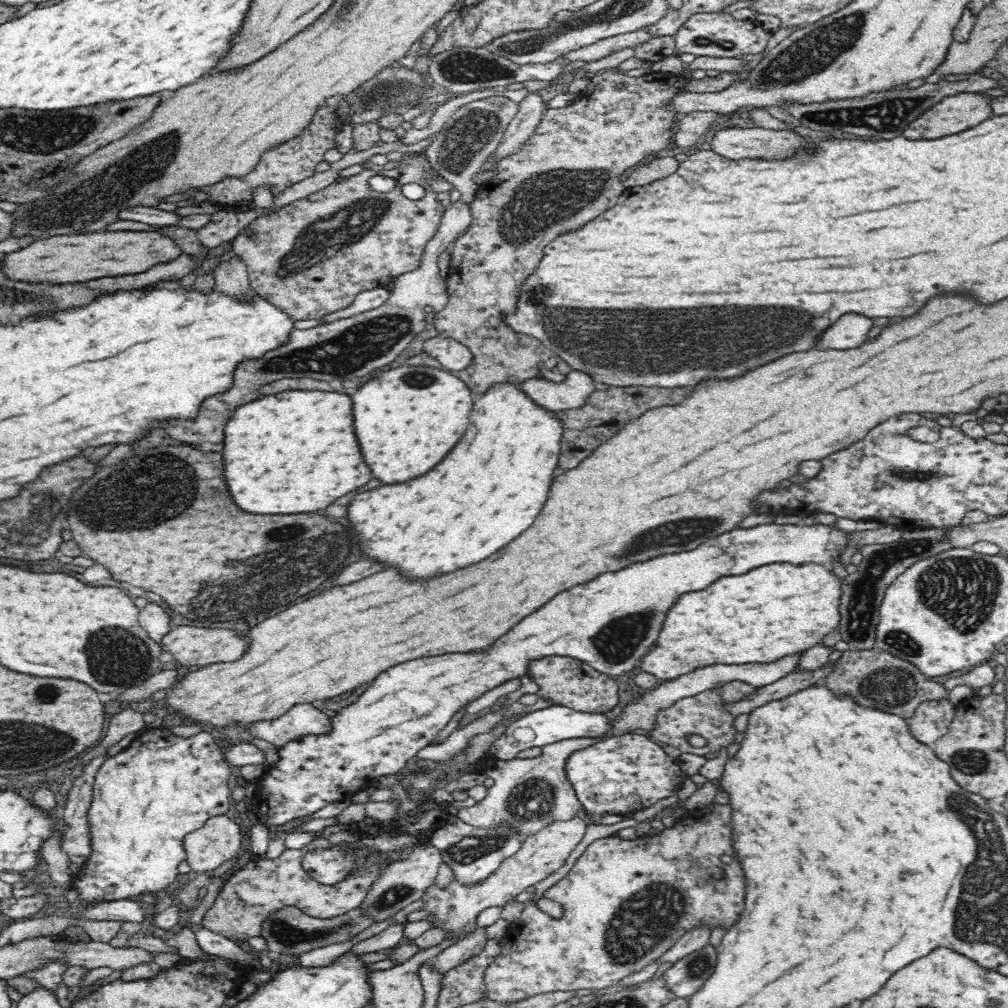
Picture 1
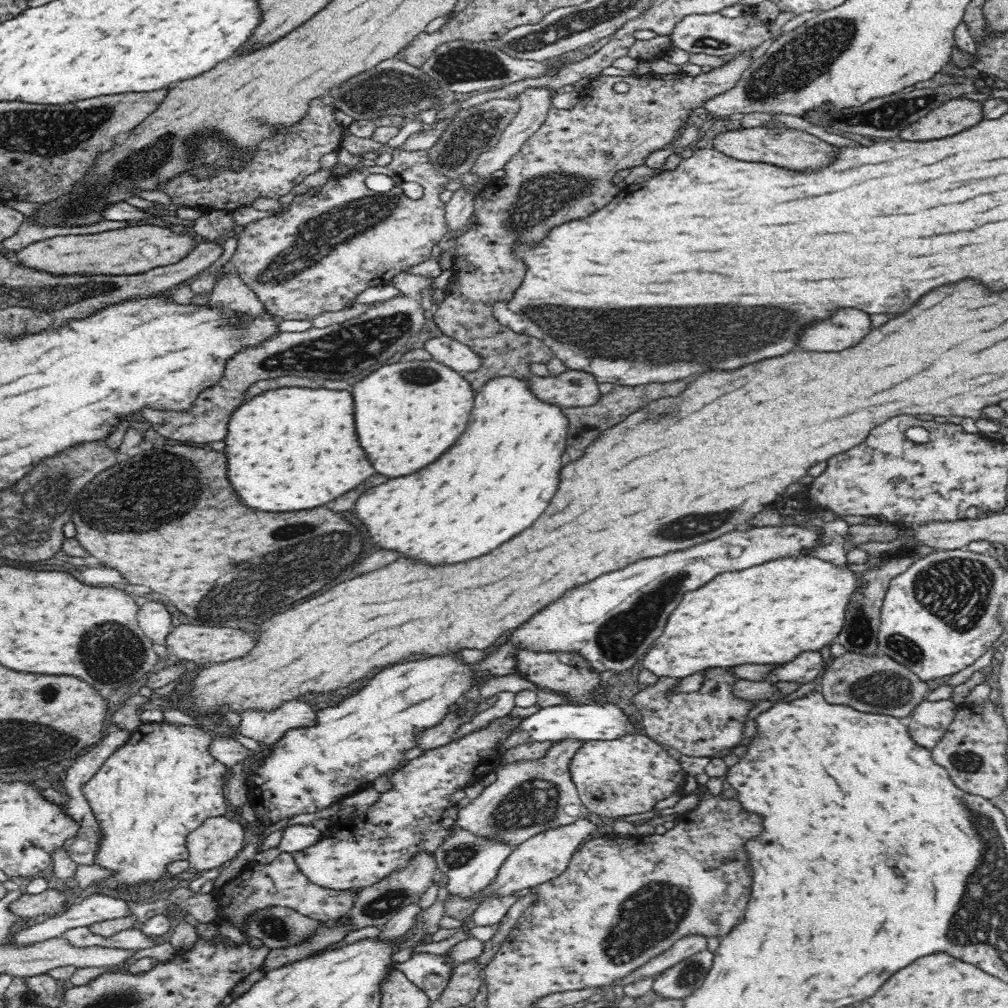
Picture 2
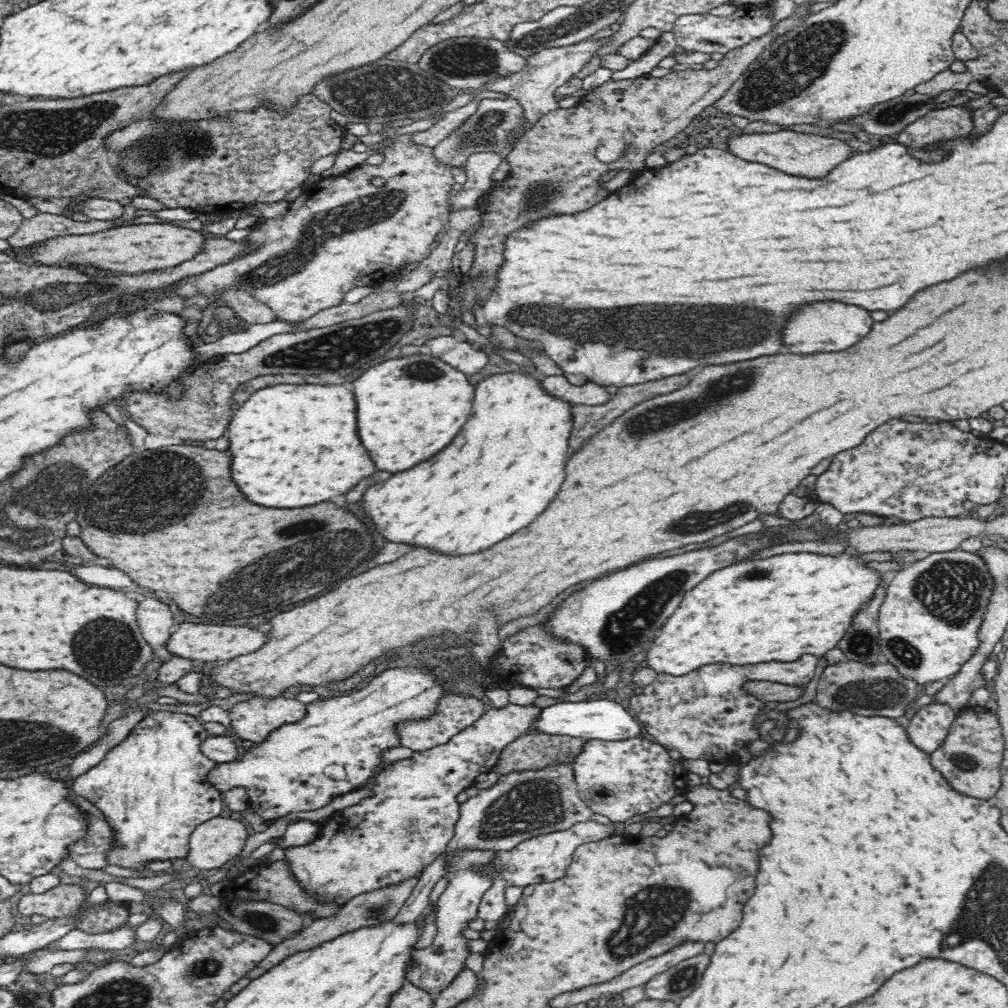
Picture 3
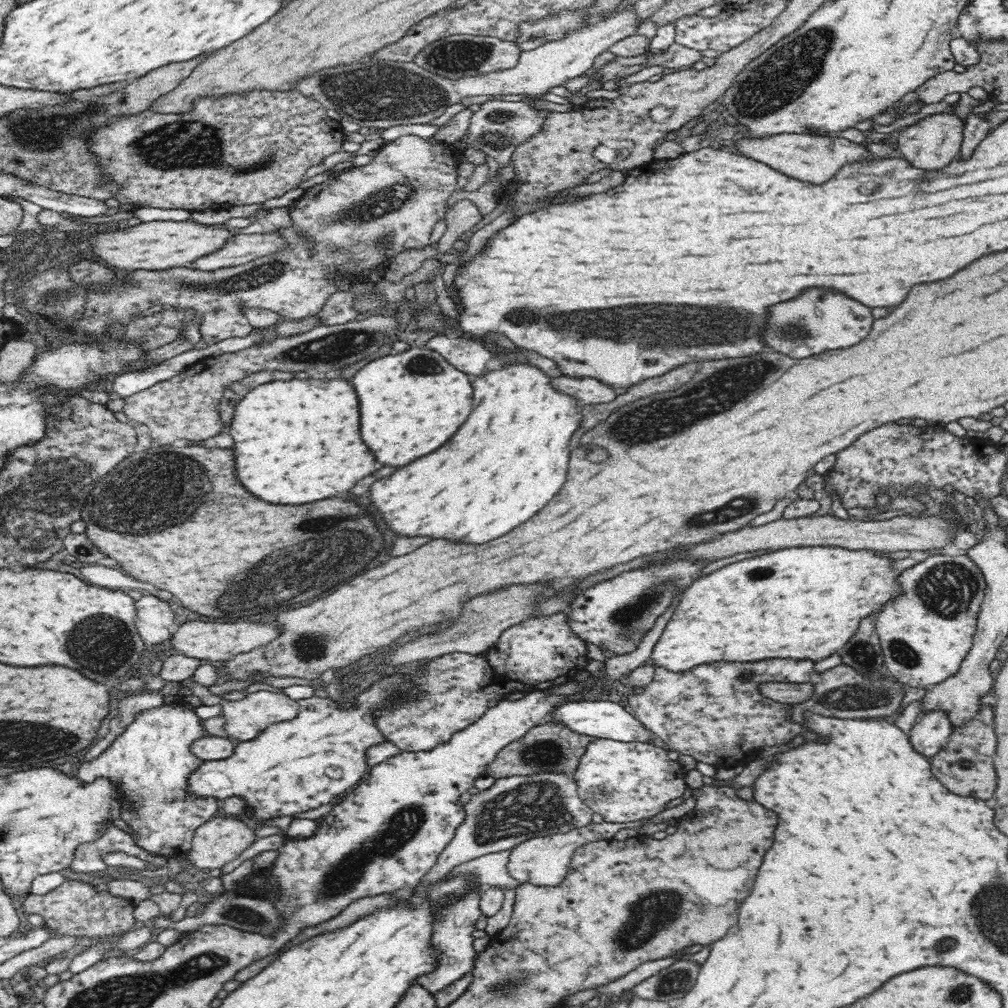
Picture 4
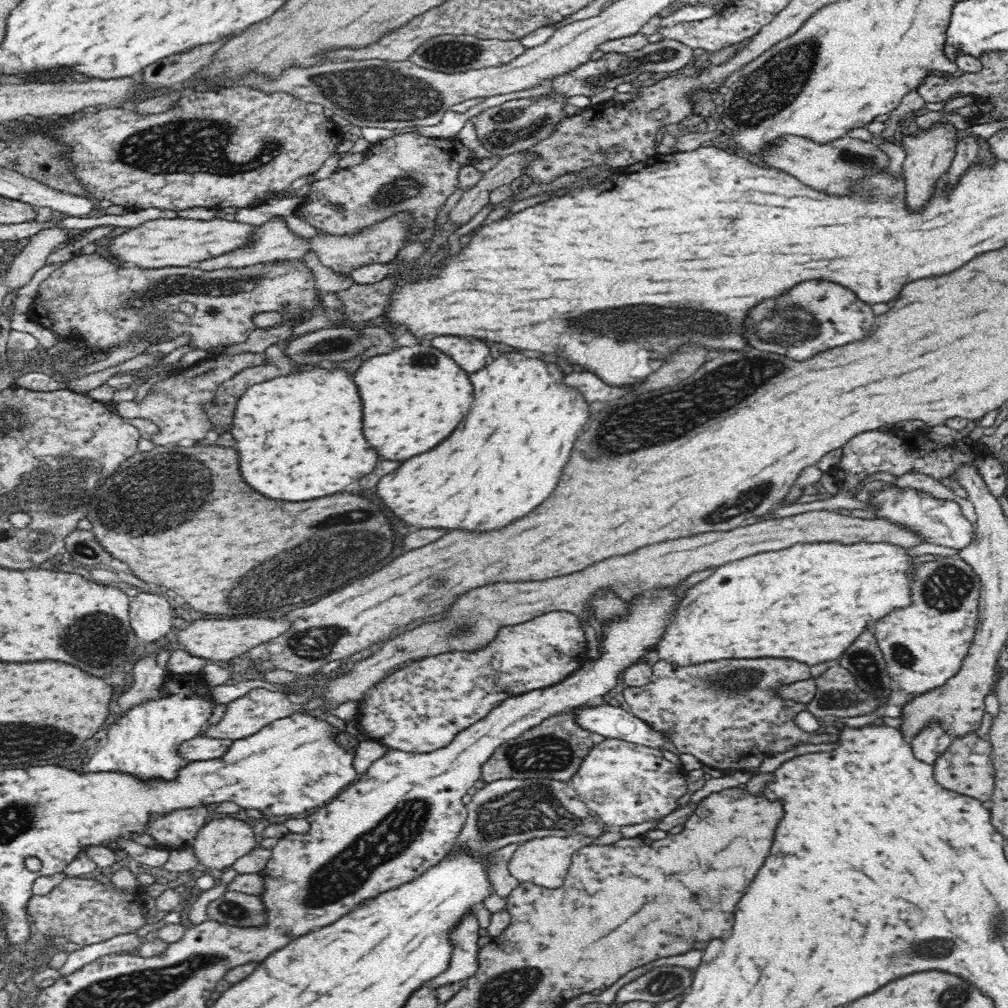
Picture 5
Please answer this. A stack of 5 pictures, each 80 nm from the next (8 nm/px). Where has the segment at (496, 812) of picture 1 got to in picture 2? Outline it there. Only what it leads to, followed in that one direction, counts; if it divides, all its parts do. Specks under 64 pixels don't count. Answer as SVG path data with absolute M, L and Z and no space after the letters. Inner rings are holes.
M565 739L556 744L544 760L538 762L516 762L495 770L496 781L482 790L475 800L464 808L459 808L455 829L468 831L476 837L496 839L514 848L528 838L542 831L572 824L586 819L589 810L579 799L575 784L570 779L569 765L584 741ZM566 806L580 807L579 816L566 815Z

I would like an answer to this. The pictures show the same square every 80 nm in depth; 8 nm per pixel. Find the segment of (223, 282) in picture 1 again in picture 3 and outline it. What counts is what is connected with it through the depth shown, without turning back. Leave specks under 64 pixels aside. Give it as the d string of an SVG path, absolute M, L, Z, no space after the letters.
M232 289L222 293L221 304L224 302L249 325L268 324L268 322L277 320L268 306L264 306L262 302L257 301L242 290Z

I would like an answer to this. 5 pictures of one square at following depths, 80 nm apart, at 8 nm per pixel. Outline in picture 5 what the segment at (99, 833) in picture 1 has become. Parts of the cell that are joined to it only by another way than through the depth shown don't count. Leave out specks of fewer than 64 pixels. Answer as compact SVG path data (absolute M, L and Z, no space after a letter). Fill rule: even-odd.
M167 670L164 684L160 686L160 694L128 708L124 714L120 714L120 718L114 720L114 724L108 728L108 738L105 738L107 743L92 756L83 772L118 771L130 773L142 780L176 778L177 771L189 764L177 752L180 743L201 735L218 705L211 694L198 694L198 686L206 687L200 673L178 675L169 674ZM211 807L184 808L151 818L147 833L163 848L193 846L197 832L210 819Z

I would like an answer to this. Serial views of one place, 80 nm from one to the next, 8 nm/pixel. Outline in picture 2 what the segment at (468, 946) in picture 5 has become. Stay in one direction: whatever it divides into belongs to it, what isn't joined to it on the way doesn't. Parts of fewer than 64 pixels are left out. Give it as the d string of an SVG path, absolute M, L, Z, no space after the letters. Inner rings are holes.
M468 831L454 832L442 843L434 854L437 869L447 878L447 894L450 897L460 897L464 901L475 901L482 891L485 891L497 878L500 866L510 856L513 848L496 839L476 837ZM450 948L446 954L442 955L413 952L408 960L395 963L394 968L404 973L410 982L424 991L431 1001L434 1001L450 982L456 962L454 949Z

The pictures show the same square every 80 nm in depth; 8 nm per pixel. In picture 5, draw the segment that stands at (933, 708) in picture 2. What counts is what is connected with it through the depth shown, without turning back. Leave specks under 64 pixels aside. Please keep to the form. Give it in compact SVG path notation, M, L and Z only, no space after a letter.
M932 723L913 738L911 748L918 760L933 767L938 758L950 748L953 740L938 723Z

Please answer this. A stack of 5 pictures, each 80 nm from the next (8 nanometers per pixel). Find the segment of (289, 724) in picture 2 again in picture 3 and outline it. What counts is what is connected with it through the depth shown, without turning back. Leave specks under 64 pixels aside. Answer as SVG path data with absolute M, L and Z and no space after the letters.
M257 696L239 701L228 710L230 726L240 739L252 743L263 742L282 724L298 722L306 716L306 705L281 696Z

